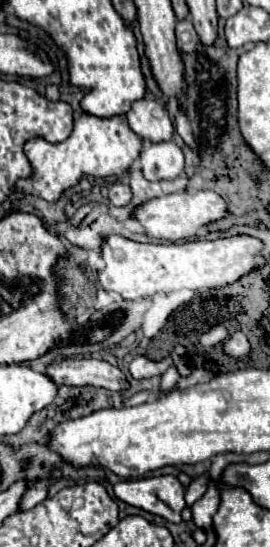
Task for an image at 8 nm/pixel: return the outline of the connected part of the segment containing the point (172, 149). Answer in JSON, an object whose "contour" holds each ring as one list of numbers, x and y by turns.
{"contour":[[175,141,151,143,141,151,139,159,143,165,143,175,149,181,175,179,183,173,183,151]]}

